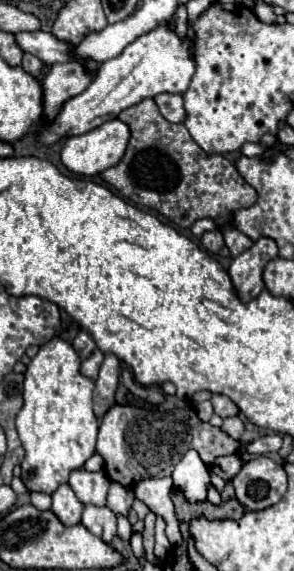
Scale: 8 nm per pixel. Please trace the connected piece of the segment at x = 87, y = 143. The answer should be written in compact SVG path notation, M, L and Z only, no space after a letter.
M110 120L106 124L102 124L100 128L88 132L88 134L82 134L82 136L72 136L66 140L66 144L62 146L62 164L70 170L70 172L76 172L80 176L94 176L94 174L100 174L104 172L106 168L112 168L116 166L122 156L124 156L124 150L126 150L126 144L130 140L130 128L126 122L122 120Z

